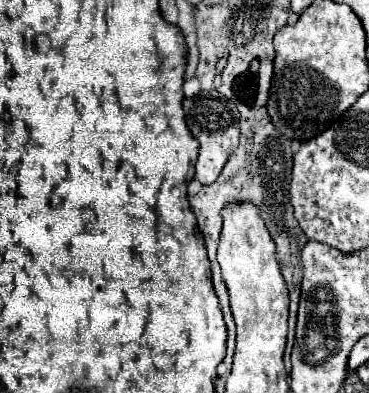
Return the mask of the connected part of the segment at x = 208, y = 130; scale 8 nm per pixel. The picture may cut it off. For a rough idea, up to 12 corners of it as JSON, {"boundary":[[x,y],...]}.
{"boundary":[[218,91],[184,99],[200,143],[196,179],[210,185],[238,147],[238,111]]}

